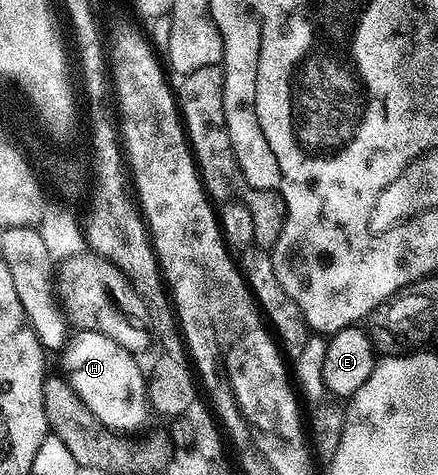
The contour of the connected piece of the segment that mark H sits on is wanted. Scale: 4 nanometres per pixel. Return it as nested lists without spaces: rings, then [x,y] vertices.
[[[84,329],[76,332],[61,350],[62,376],[71,389],[89,407],[89,411],[107,429],[131,431],[149,417],[147,404],[147,379],[145,369],[138,365],[136,354],[129,352],[121,343]]]

